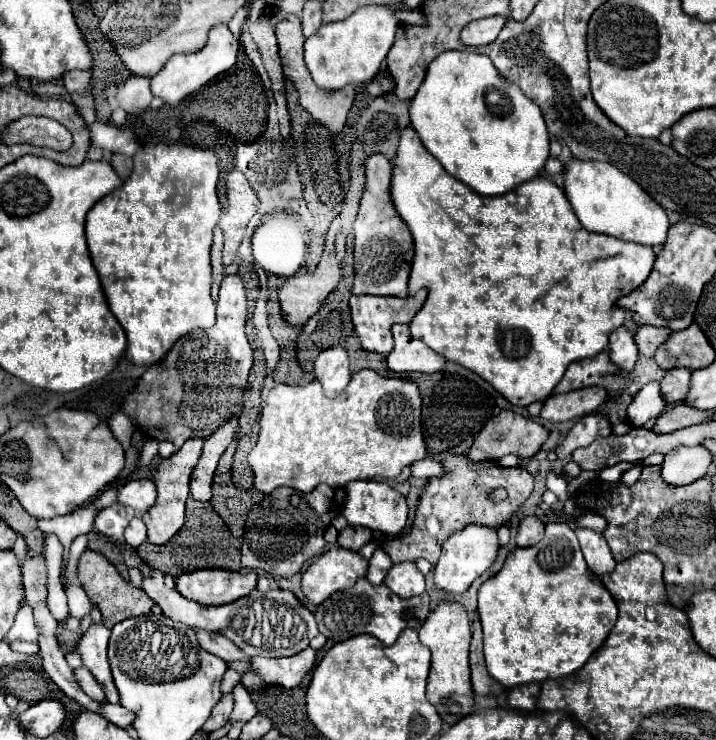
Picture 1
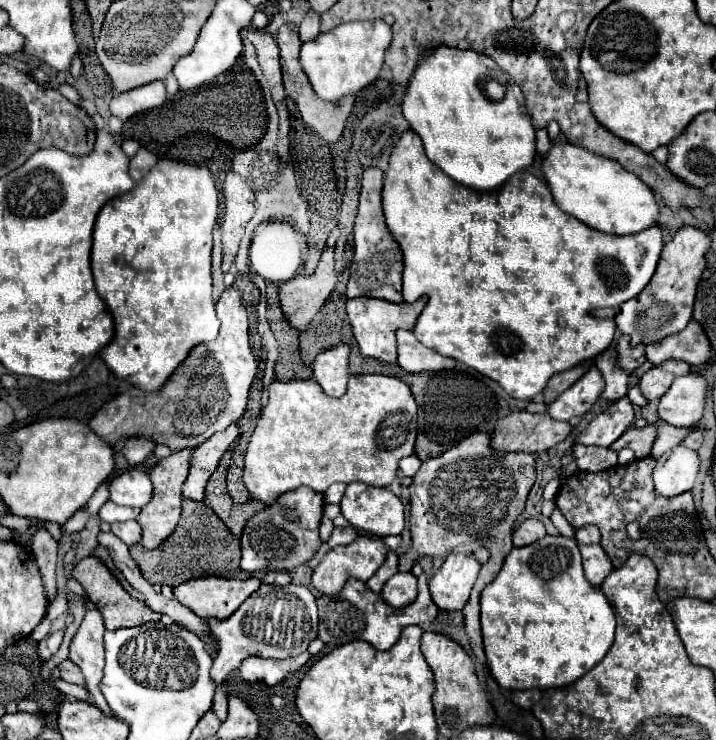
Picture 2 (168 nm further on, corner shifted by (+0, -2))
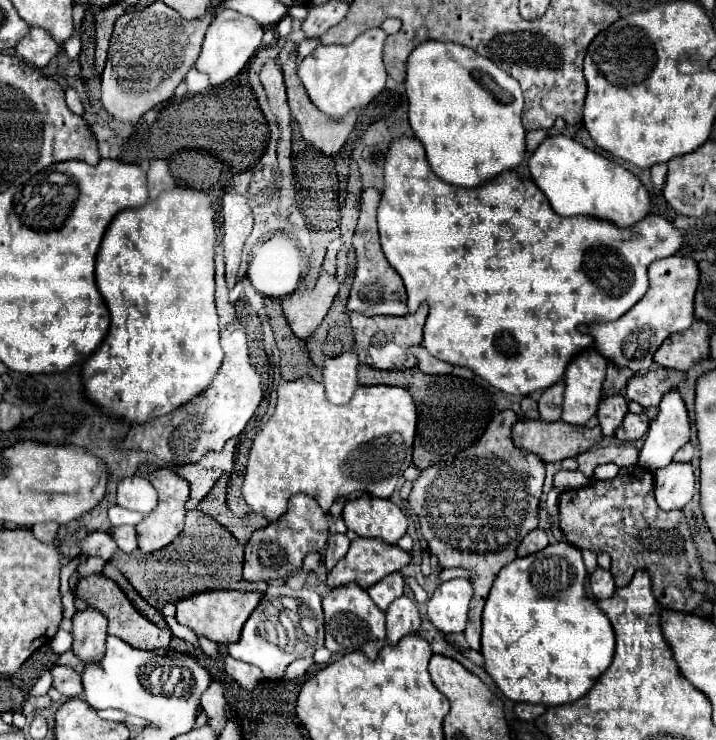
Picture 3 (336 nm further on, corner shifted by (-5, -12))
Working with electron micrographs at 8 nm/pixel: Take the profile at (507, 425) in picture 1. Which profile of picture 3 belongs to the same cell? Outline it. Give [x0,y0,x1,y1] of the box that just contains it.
[513,420,601,462]

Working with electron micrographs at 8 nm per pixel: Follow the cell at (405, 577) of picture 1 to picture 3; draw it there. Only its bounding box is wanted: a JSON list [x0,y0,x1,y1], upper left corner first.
[387,596,421,644]

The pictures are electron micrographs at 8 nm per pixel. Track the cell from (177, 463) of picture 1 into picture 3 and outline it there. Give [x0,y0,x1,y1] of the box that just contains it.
[137,466,189,554]

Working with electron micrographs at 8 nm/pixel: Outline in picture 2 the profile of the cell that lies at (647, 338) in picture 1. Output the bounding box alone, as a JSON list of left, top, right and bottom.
[614,336,646,372]

